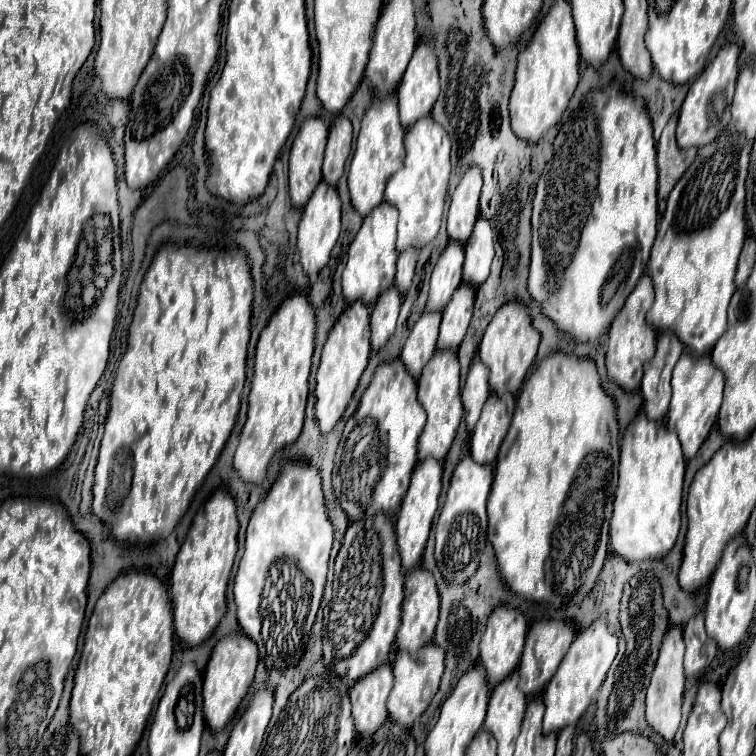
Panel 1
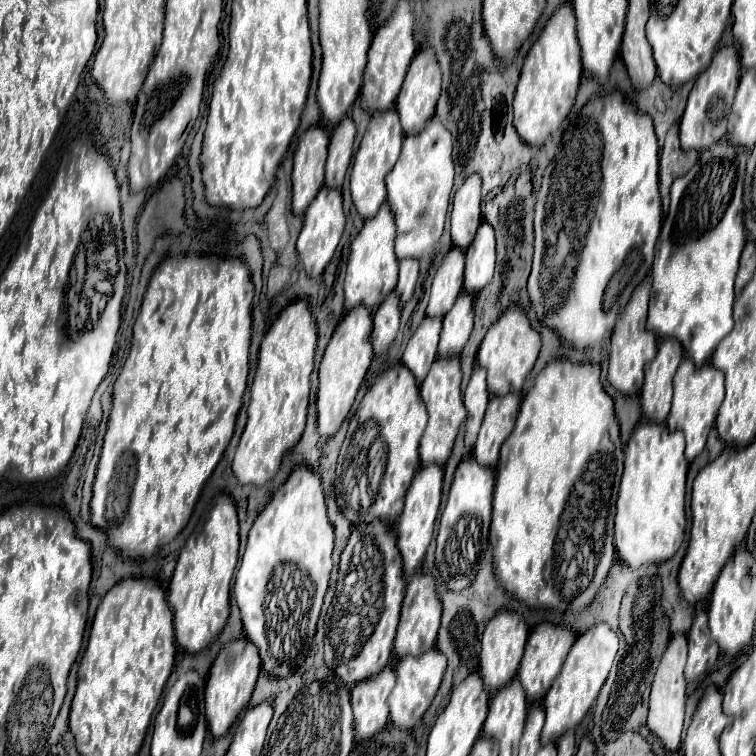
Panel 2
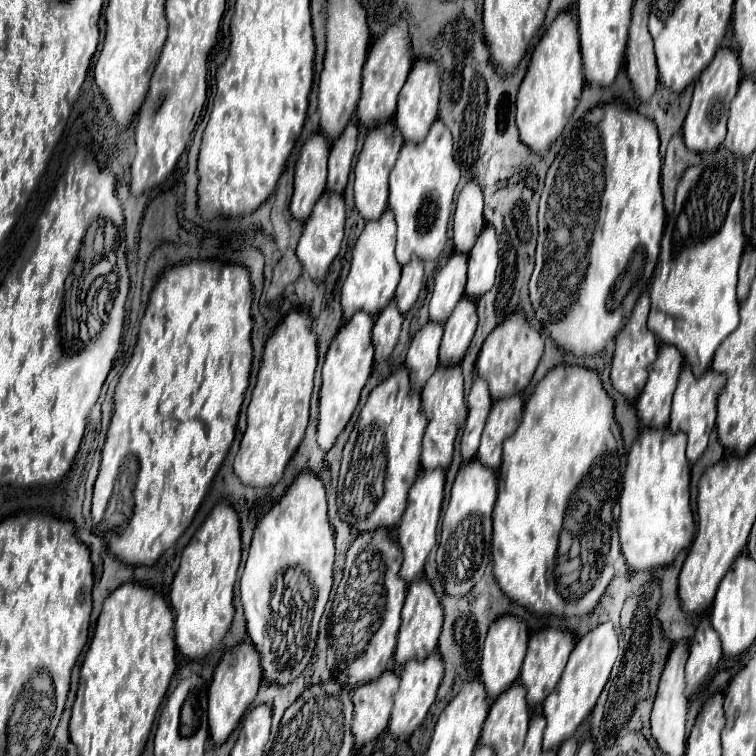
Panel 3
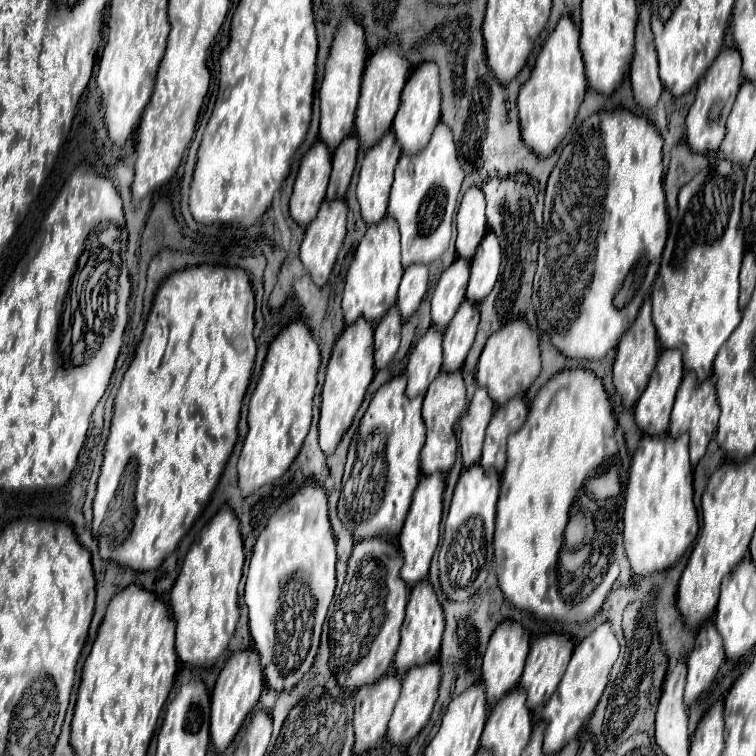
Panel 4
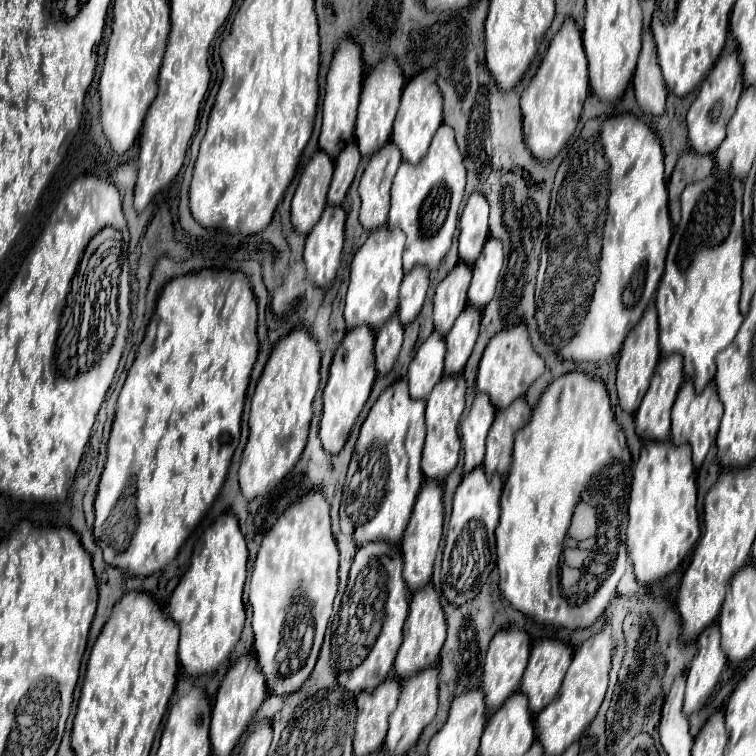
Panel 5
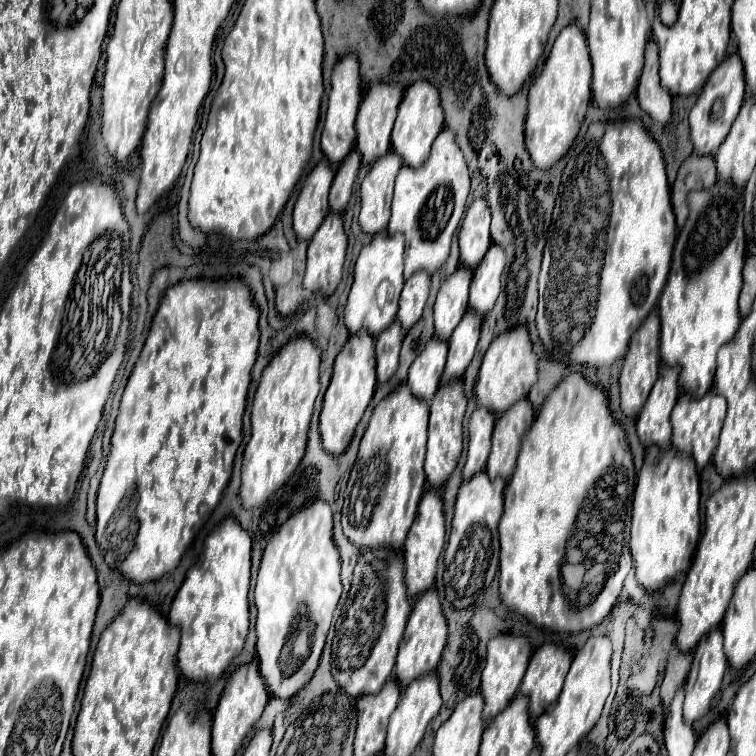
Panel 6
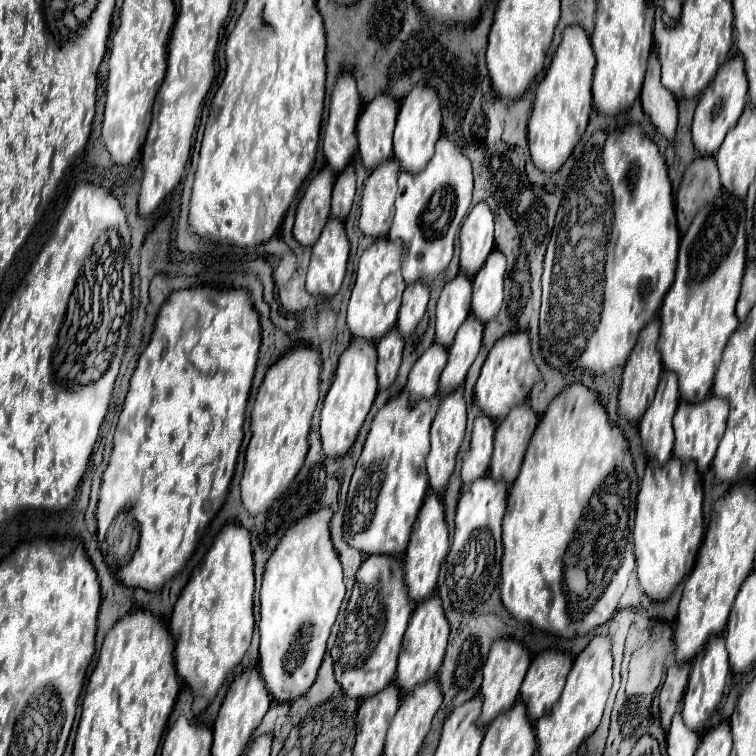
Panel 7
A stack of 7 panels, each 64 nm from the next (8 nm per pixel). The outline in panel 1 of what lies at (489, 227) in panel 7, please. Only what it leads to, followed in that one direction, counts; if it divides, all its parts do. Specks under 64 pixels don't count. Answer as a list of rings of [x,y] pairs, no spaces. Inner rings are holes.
[[[470,166],[456,186],[448,208],[448,236],[456,242],[466,242],[472,234],[472,226],[478,218],[478,198],[482,188],[482,172],[478,166]]]

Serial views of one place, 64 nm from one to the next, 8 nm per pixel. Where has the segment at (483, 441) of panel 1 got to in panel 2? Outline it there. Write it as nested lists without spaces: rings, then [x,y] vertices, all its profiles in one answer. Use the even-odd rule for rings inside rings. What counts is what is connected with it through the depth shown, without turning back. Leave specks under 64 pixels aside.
[[[508,394],[508,396],[492,396],[482,420],[482,428],[478,432],[476,444],[474,444],[474,458],[482,466],[494,468],[498,464],[498,452],[502,442],[508,438],[508,434],[514,428],[516,414],[520,408],[520,394]]]

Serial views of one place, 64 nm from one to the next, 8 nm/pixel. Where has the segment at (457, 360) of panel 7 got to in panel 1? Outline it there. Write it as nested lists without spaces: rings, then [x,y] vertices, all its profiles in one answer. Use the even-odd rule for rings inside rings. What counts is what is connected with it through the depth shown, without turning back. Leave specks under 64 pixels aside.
[[[460,284],[456,292],[452,294],[452,300],[442,310],[442,324],[440,324],[440,336],[438,336],[438,350],[452,348],[456,350],[466,334],[466,328],[472,318],[472,306],[474,306],[474,294],[472,286]]]

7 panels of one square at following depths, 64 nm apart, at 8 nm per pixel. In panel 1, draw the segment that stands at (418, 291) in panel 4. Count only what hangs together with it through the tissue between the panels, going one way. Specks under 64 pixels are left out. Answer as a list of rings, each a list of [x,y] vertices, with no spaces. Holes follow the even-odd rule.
[[[408,248],[408,252],[400,252],[398,254],[398,266],[396,266],[396,288],[404,294],[414,278],[414,268],[416,268],[416,260],[418,260],[418,252],[412,252],[412,248]]]

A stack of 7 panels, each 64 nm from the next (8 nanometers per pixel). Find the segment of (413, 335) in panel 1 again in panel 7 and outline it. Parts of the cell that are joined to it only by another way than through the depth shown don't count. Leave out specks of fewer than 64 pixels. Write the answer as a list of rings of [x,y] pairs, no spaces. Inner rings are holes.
[[[434,342],[412,366],[406,390],[410,392],[412,402],[418,402],[422,398],[432,398],[438,392],[438,380],[444,370],[448,358],[448,348]]]

